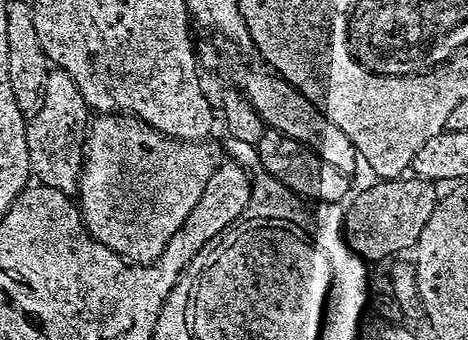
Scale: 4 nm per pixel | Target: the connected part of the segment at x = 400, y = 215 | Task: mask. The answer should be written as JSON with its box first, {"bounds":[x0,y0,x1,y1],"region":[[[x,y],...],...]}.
{"bounds":[344,175,440,263],"region":[[[410,175],[389,180],[377,180],[376,184],[368,186],[360,192],[354,202],[347,206],[344,216],[344,234],[352,251],[365,262],[374,263],[374,261],[386,258],[389,260],[395,255],[401,254],[398,253],[400,251],[413,250],[418,237],[421,236],[422,230],[430,221],[430,217],[433,216],[433,211],[439,203],[440,192],[438,193],[435,187],[437,186],[429,179],[420,179]]]}

